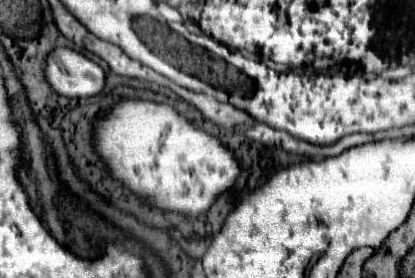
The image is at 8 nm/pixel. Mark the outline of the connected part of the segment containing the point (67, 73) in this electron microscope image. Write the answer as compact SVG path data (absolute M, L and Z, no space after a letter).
M56 48L48 54L46 62L48 62L48 78L54 78L56 82L52 84L52 90L56 90L58 94L66 96L66 98L90 98L96 96L104 90L106 86L106 72L96 64L96 70L88 70L88 60L82 52L72 50L72 48Z

